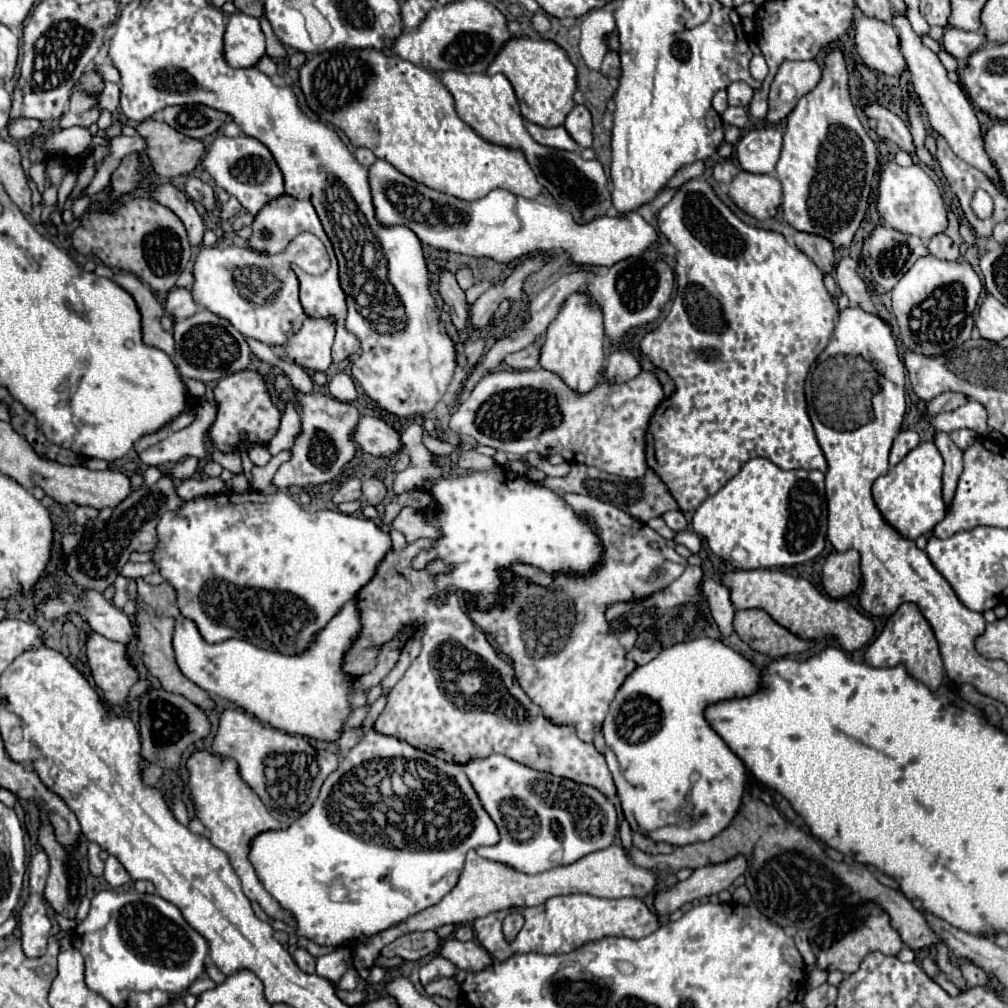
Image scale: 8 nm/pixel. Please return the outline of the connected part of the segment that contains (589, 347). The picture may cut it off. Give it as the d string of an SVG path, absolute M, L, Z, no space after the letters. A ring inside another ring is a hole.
M587 290L573 292L563 302L563 308L559 308L555 320L547 328L539 366L559 374L569 388L573 388L577 392L589 392L597 384L599 370L603 368L603 362L605 362L603 338L605 338L603 316L601 316L599 308L595 308L595 304L591 304L591 296L587 296Z

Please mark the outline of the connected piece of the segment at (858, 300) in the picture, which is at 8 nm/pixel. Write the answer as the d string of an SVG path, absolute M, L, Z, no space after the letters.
M845 256L845 258L841 258L841 260L837 262L837 266L835 266L835 280L837 280L839 288L849 296L851 306L861 306L863 310L875 312L875 314L879 314L883 320L889 322L889 320L891 320L889 312L885 310L883 304L875 302L875 300L867 294L865 282L857 276L855 270L857 270L857 262L855 262L851 256Z

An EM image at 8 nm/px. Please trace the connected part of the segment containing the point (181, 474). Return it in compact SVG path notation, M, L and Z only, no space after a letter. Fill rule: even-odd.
M187 457L183 462L179 462L177 466L173 466L171 476L175 476L177 480L187 480L198 470L199 459L196 457Z

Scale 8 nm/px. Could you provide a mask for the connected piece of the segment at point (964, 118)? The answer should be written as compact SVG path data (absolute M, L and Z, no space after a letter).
M897 16L893 18L893 26L897 28L897 34L899 34L899 40L901 40L901 50L903 50L903 56L907 60L907 68L911 72L911 78L913 78L913 86L915 86L915 92L917 96L921 98L925 110L927 110L927 116L929 116L929 124L933 130L937 130L945 140L947 144L951 146L951 150L961 158L965 160L967 164L979 168L981 172L985 172L995 184L997 182L997 172L995 168L991 166L991 160L989 156L985 154L985 148L983 148L983 138L981 138L981 128L979 128L979 122L977 122L977 116L975 116L975 110L965 94L965 90L961 88L961 84L955 84L947 78L947 70L943 68L943 64L939 62L937 54L931 52L929 48L925 48L919 40L919 36L913 32L913 28L909 26L909 20L905 16Z

